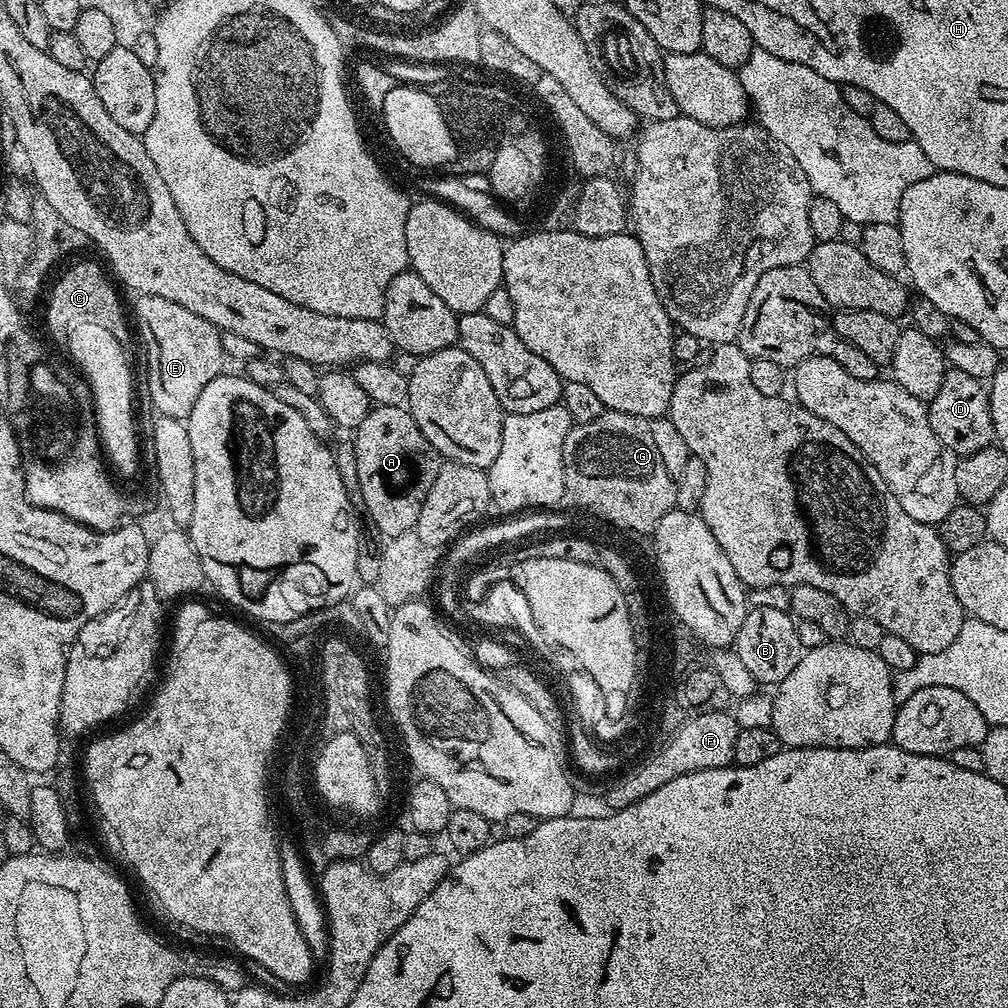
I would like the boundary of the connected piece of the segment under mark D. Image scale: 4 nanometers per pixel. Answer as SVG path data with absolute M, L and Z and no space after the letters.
M952 368L945 371L942 387L932 400L927 401L930 430L938 438L941 449L956 452L957 457L969 456L983 448L991 448L996 431L992 421L992 401L990 392L981 381L970 378L962 370Z

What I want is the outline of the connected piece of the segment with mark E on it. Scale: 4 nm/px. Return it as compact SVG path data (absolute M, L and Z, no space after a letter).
M137 295L135 299L134 324L139 339L140 336L144 339L144 352L148 355L148 396L159 415L187 421L190 410L194 410L194 402L198 402L198 394L202 394L202 390L206 390L206 386L210 386L210 382L214 382L214 378L225 371L226 357L220 341L221 331L206 322L206 318L198 318L194 310L186 310L186 306L178 306L178 302L170 302L170 298Z

